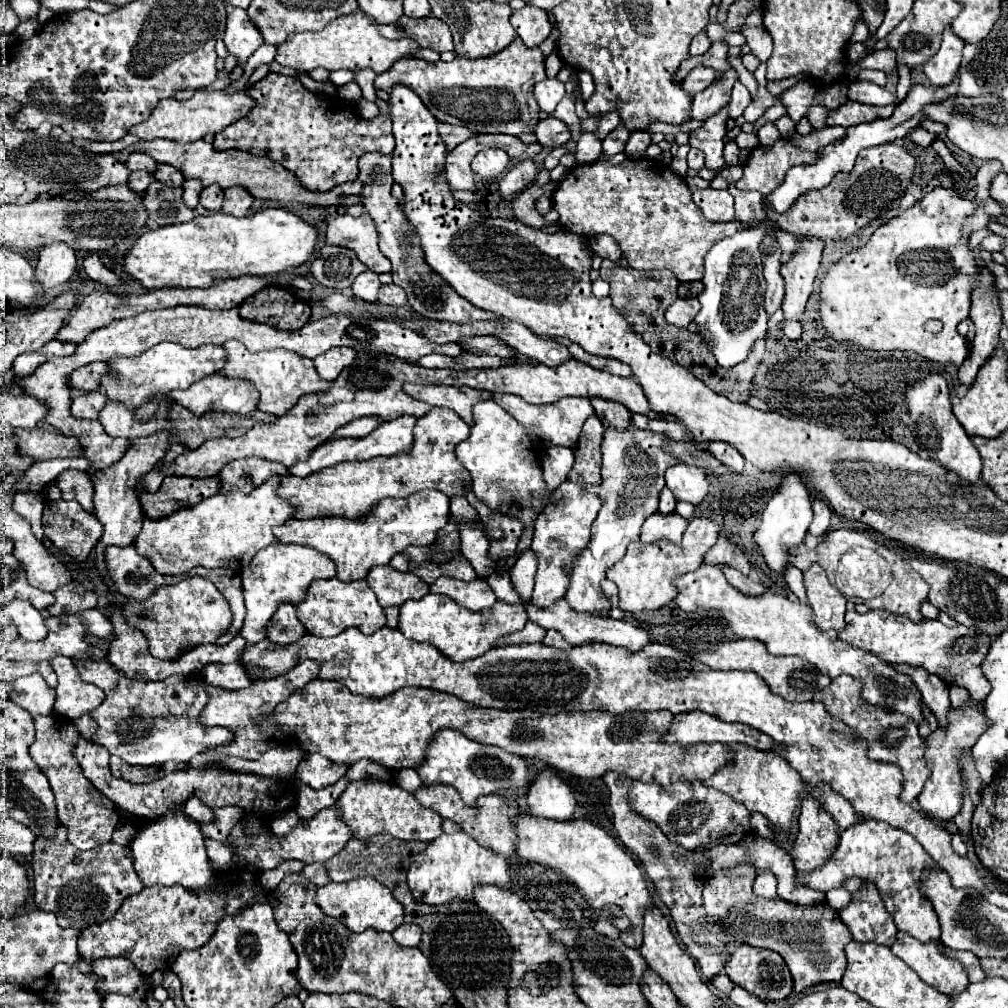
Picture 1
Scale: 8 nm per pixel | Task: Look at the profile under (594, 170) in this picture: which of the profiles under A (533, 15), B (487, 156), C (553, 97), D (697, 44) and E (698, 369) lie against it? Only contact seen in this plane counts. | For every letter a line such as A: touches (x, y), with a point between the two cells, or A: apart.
A: apart
B: apart
C: apart
D: apart
E: touches (652, 269)

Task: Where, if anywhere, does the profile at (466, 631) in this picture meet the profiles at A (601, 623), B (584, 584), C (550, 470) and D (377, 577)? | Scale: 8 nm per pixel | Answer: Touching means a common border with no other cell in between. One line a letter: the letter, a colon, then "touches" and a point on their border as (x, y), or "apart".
A: touches (525, 611)
B: apart
C: apart
D: touches (414, 600)

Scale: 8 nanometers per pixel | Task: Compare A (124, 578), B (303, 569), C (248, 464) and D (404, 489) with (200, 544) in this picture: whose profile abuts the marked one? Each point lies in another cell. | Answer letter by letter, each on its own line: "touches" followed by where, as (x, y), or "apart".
A: touches (153, 566)
B: touches (257, 552)
C: touches (252, 489)
D: touches (284, 497)

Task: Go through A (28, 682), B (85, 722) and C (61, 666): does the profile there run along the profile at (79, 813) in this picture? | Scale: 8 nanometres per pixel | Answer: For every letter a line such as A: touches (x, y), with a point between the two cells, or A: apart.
A: touches (43, 715)
B: touches (76, 728)
C: touches (63, 716)

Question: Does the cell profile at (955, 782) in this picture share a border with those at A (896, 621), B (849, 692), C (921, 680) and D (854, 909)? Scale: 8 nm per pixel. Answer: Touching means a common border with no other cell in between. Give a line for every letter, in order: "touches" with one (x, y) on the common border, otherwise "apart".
A: touches (976, 700)
B: touches (927, 767)
C: touches (947, 719)
D: apart

